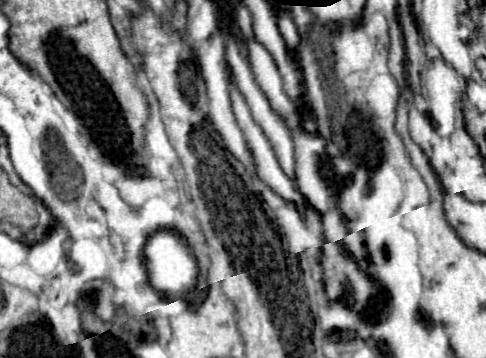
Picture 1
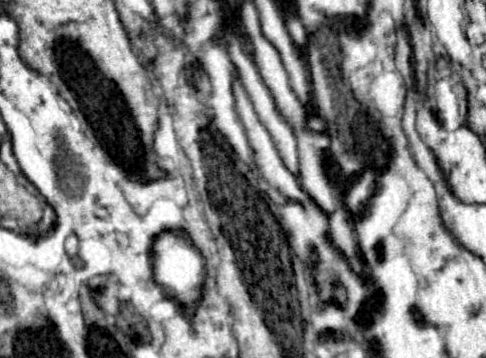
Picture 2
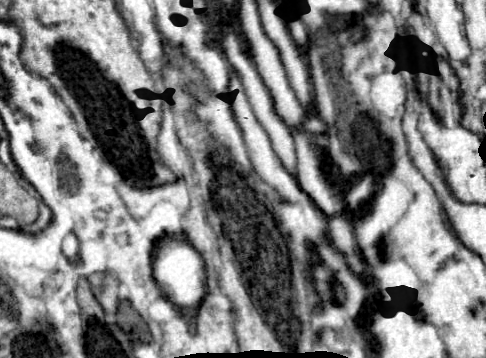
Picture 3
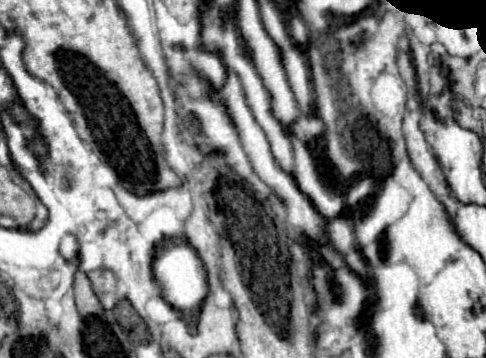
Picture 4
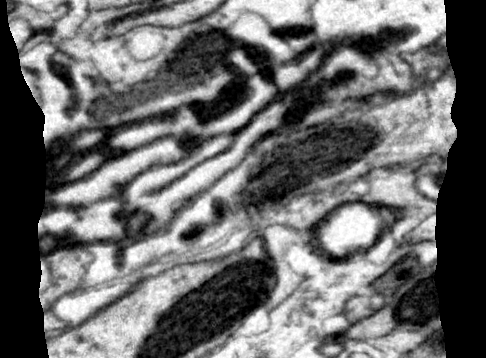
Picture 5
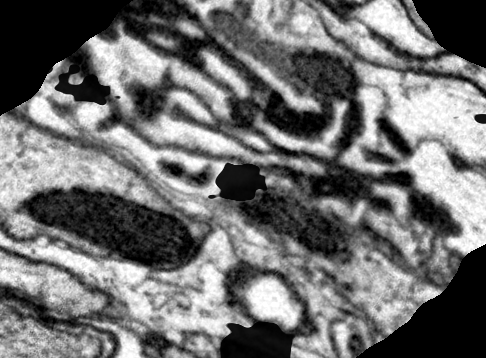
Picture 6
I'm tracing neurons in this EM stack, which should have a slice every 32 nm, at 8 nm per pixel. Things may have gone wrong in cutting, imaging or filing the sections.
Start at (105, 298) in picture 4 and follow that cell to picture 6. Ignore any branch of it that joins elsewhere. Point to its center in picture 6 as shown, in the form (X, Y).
(201, 344)

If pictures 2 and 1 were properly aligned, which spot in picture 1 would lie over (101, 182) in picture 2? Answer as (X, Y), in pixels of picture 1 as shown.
(95, 184)

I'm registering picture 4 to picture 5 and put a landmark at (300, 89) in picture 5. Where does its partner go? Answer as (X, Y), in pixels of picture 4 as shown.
(326, 245)

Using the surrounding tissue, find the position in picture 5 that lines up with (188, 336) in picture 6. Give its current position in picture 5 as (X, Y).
(342, 312)

